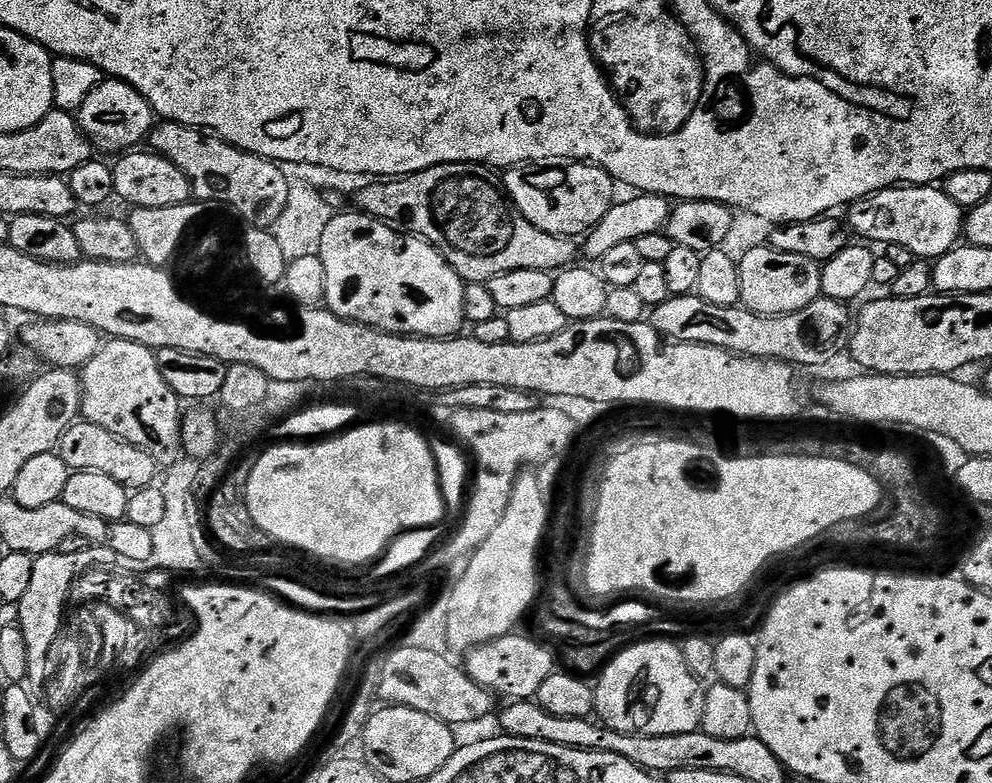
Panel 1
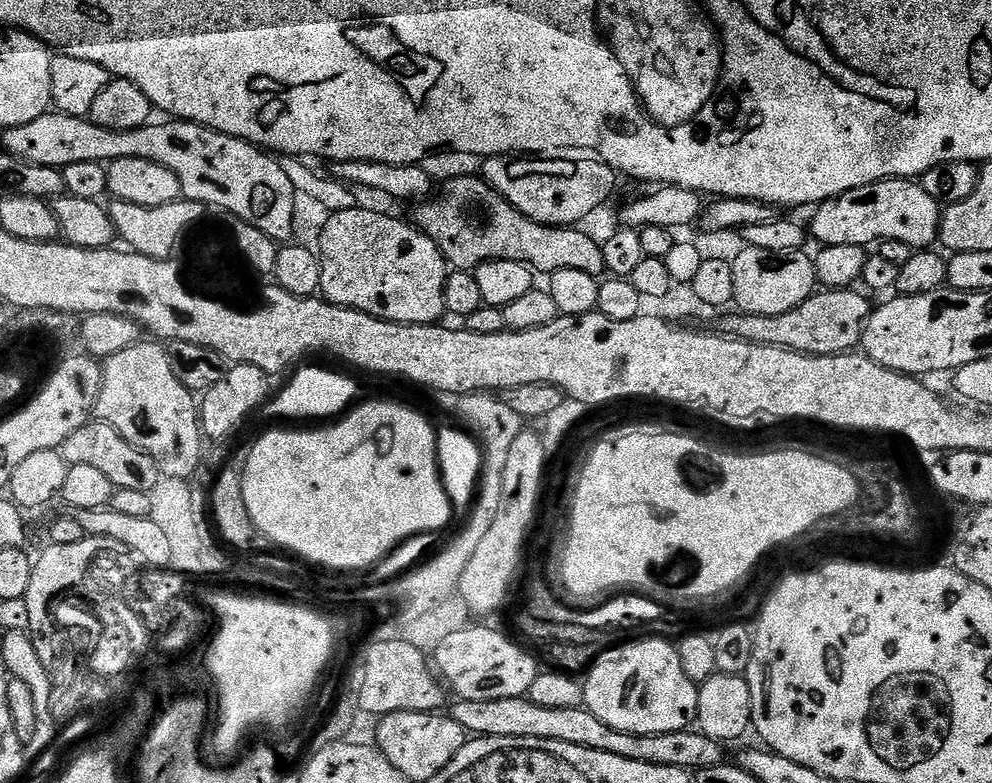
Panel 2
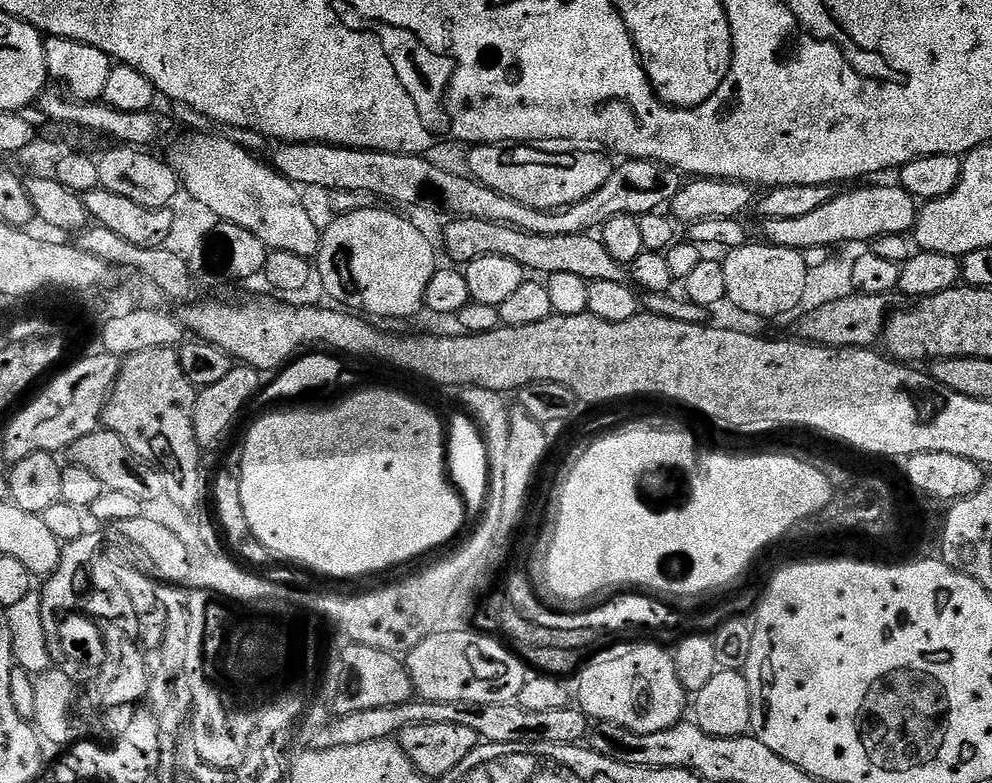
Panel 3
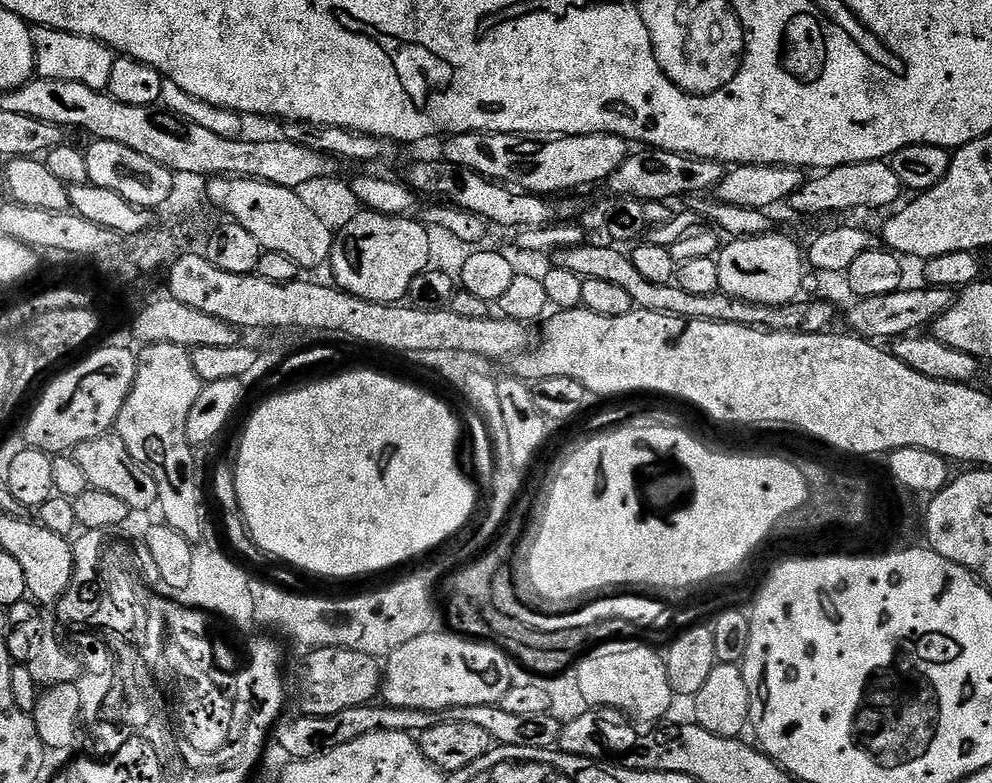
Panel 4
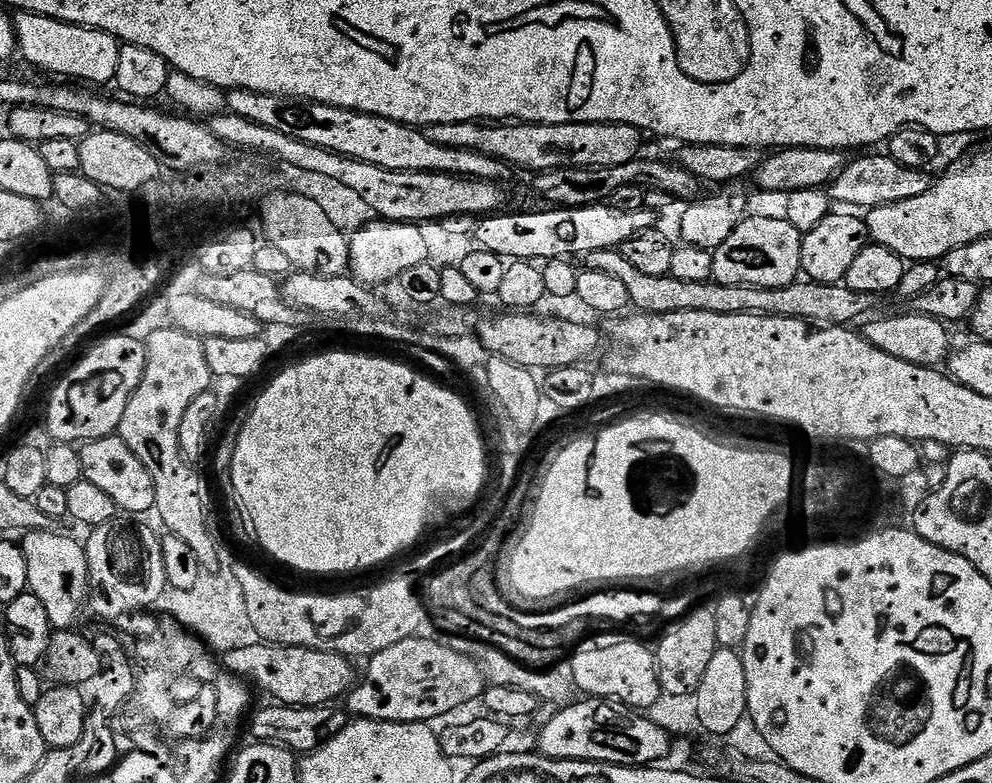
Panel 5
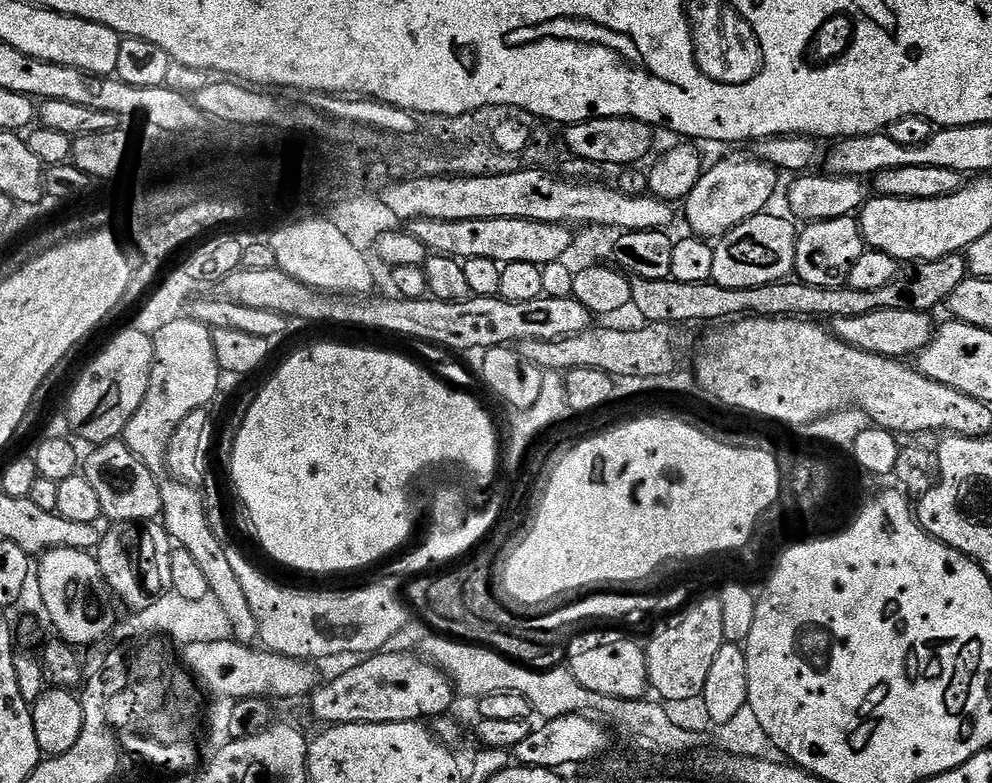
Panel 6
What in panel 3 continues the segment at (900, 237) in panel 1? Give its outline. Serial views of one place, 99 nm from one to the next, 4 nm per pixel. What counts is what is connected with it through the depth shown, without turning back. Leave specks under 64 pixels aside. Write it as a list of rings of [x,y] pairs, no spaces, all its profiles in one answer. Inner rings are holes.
[[[876,184],[873,188],[852,186],[849,192],[835,195],[825,206],[818,206],[805,217],[764,220],[761,223],[763,239],[779,248],[805,251],[814,247],[835,248],[838,244],[852,244],[855,240],[873,242],[884,235],[911,233],[916,227],[918,201],[904,188],[892,184]]]

